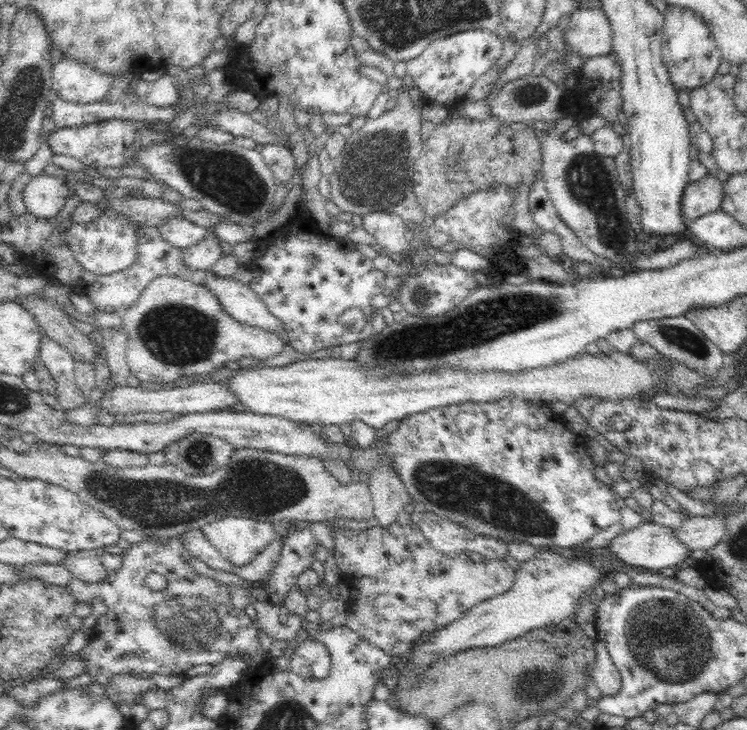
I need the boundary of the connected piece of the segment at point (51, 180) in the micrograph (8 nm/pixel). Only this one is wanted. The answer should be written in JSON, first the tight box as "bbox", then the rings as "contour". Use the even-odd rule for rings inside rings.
{"bbox":[23,174,69,218],"contour":[[[46,174],[32,177],[23,190],[27,213],[38,218],[55,217],[69,196],[66,182]]]}

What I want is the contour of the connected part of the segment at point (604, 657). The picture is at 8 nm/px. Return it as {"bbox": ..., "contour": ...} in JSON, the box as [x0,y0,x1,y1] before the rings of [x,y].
{"bbox":[590,642,621,695],"contour":[[[596,642],[594,649],[596,656],[590,670],[591,676],[603,695],[615,695],[621,689],[620,671],[616,668],[608,650],[601,643]]]}

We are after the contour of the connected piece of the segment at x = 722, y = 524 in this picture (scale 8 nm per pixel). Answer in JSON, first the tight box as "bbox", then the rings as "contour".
{"bbox":[670,516,726,551],"contour":[[[684,516],[681,526],[670,528],[676,539],[691,551],[708,550],[720,542],[726,532],[726,519],[714,516]]]}

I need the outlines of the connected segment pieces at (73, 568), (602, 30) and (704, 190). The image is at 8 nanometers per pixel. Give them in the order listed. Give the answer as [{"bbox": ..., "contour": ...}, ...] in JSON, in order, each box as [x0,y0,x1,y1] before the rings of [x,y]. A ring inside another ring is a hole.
[{"bbox":[63,550,108,583],"contour":[[[77,550],[67,552],[63,565],[71,572],[73,578],[88,583],[95,583],[107,577],[108,570],[104,568],[98,553],[93,550]]]},{"bbox":[566,8,613,58],"contour":[[[577,8],[569,17],[566,40],[575,52],[584,58],[609,54],[613,31],[601,8]]]},{"bbox":[680,175,724,223],"contour":[[[712,175],[702,180],[691,182],[684,189],[680,214],[683,222],[689,223],[708,212],[720,209],[720,201],[724,196],[723,182]]]}]

